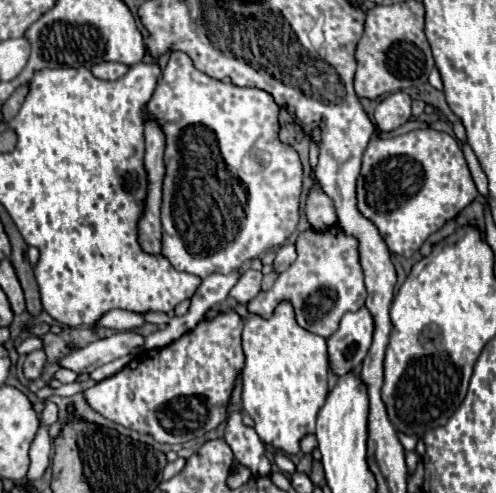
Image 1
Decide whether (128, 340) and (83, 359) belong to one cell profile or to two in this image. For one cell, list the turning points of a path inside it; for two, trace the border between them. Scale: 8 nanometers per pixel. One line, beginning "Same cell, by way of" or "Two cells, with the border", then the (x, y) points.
Same cell, by way of (104, 350)

